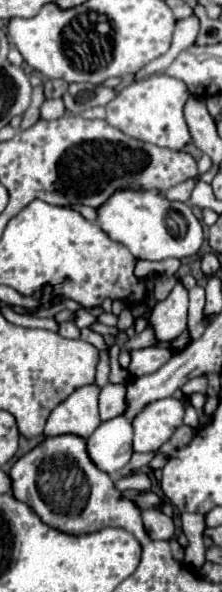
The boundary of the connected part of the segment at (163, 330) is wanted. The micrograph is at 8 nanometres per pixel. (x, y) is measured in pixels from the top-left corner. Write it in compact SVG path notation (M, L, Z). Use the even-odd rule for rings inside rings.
M181 280L163 302L155 304L149 322L161 342L177 338L187 328L187 288Z

